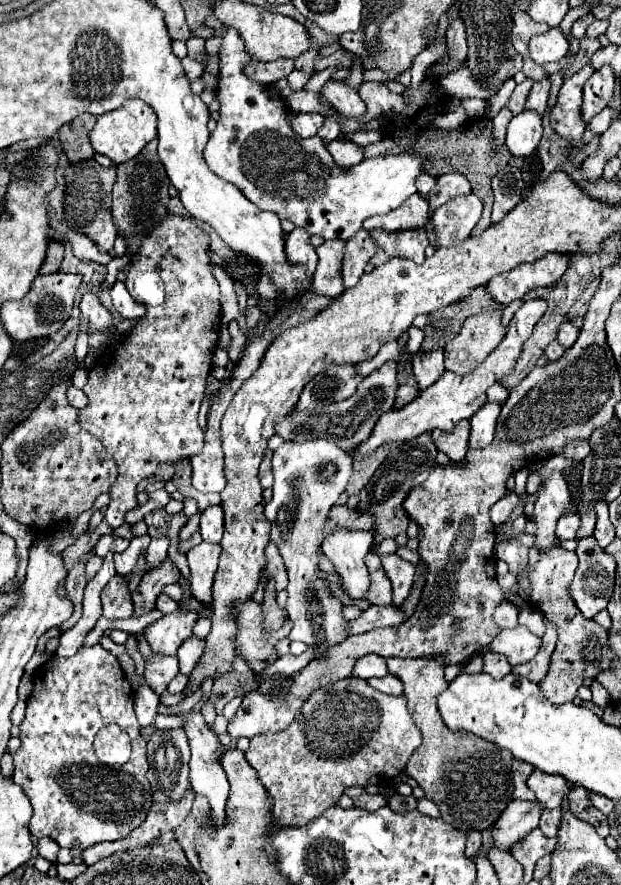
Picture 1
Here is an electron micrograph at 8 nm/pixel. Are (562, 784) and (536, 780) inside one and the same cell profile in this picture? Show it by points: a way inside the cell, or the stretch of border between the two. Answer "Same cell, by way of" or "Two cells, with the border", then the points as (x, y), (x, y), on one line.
Same cell, by way of (549, 784)

